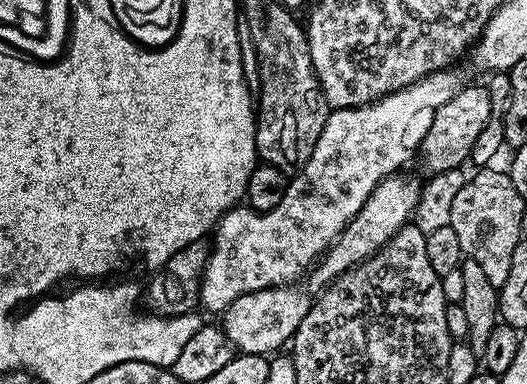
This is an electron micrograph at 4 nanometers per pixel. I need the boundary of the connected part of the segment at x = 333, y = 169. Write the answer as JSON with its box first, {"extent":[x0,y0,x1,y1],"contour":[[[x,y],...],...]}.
{"extent":[200,70,464,314],"contour":[[[454,70],[433,72],[412,86],[404,86],[392,94],[371,104],[359,108],[335,108],[326,119],[324,130],[320,130],[320,138],[316,142],[316,150],[312,150],[312,158],[287,183],[286,193],[276,210],[255,212],[249,206],[235,206],[225,212],[213,229],[210,257],[202,272],[200,286],[200,304],[210,312],[221,314],[236,298],[249,292],[290,286],[302,271],[305,273],[325,253],[326,249],[338,239],[340,233],[356,218],[356,214],[368,202],[372,190],[385,177],[397,173],[402,164],[410,156],[406,148],[394,148],[394,124],[406,124],[409,120],[418,120],[422,115],[432,114],[444,102],[448,102],[464,87],[464,80]]]}

